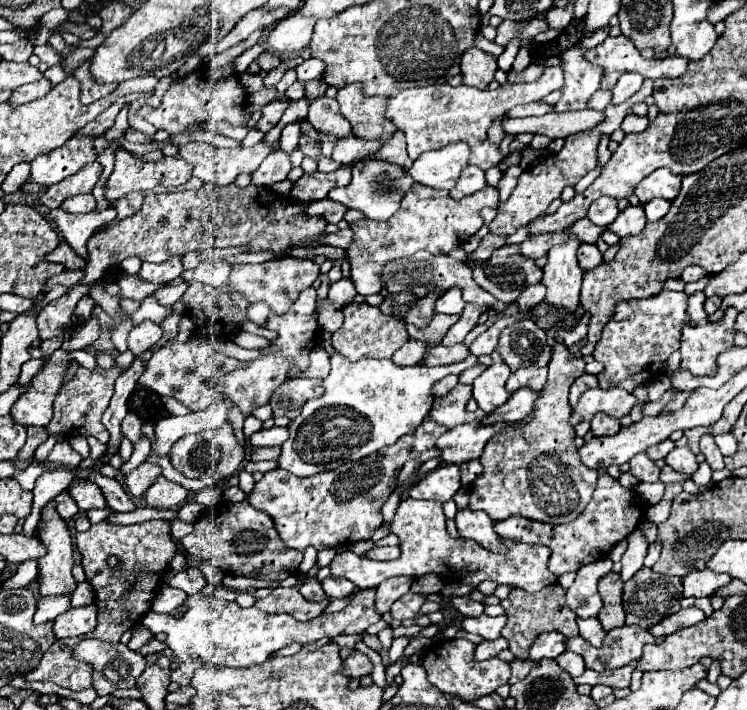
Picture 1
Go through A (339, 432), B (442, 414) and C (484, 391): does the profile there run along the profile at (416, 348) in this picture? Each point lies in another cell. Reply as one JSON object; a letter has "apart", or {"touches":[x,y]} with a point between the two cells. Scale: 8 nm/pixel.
{"A":{"touches":[403,366]},"B":"apart","C":"apart"}

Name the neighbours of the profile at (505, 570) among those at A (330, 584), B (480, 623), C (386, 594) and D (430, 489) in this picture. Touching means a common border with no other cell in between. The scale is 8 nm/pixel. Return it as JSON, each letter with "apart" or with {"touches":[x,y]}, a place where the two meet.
{"A":{"touches":[346,578]},"B":"apart","C":{"touches":[393,578]},"D":{"touches":[423,499]}}

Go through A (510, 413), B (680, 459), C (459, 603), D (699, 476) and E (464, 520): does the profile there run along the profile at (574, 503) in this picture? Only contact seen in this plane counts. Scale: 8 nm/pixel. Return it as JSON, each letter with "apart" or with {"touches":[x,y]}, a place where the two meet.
{"A":{"touches":[535,400]},"B":"apart","C":"apart","D":"apart","E":{"touches":[481,511]}}

